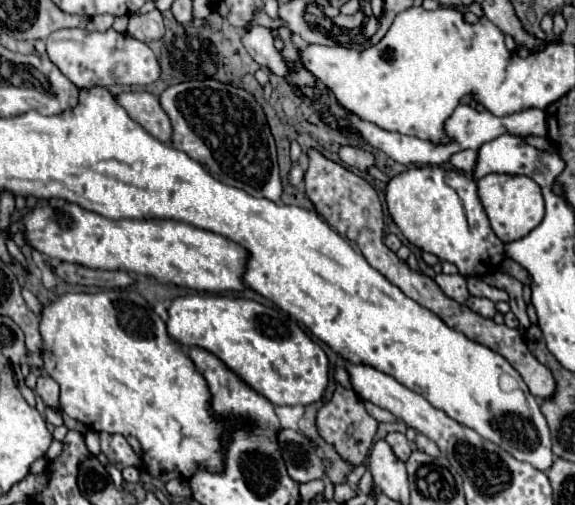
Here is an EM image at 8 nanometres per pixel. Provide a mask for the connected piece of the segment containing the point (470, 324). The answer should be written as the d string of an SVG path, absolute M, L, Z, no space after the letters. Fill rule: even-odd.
M314 149L308 151L308 157L310 157L310 167L308 167L306 177L304 177L306 195L314 203L318 213L324 215L328 225L332 225L332 229L336 229L342 237L346 237L350 241L356 241L356 245L364 253L366 261L376 271L380 271L390 283L394 283L404 295L408 295L410 299L414 299L422 307L430 309L432 313L436 313L448 327L452 327L452 329L464 333L468 339L472 339L472 341L476 341L480 345L486 345L488 349L500 353L520 373L520 377L524 379L524 383L528 385L528 389L530 389L530 393L534 397L538 397L542 401L554 397L556 381L554 381L550 369L546 365L542 365L528 351L528 347L524 343L524 337L522 337L522 333L518 329L510 329L506 325L494 323L492 319L484 319L482 315L470 311L466 305L460 305L454 299L446 297L430 277L426 277L422 273L416 273L416 271L410 271L408 265L404 261L400 261L396 257L396 253L392 253L384 245L384 241L382 241L382 205L380 205L380 199L378 199L374 187L366 179L362 179L362 177L354 175L352 171L344 169L342 165L322 157Z

